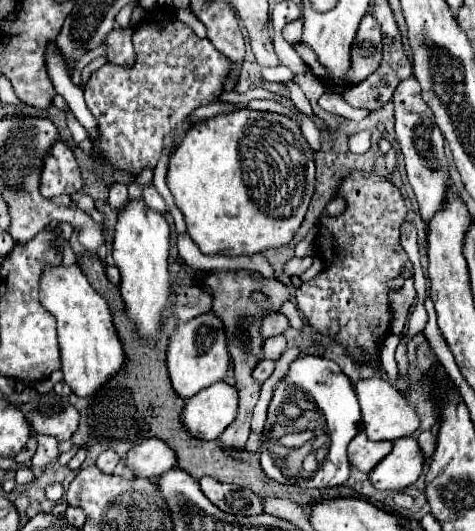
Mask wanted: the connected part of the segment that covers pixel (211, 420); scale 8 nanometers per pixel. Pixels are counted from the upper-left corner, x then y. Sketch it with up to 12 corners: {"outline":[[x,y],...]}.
{"outline":[[220,380],[186,400],[182,422],[216,440],[236,420],[238,392]]}

